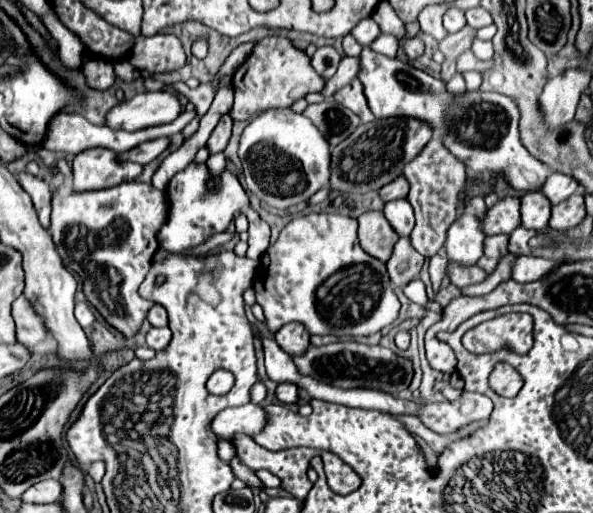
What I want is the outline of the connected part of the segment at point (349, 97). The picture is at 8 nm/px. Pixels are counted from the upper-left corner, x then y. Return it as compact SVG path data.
M353 79L349 85L345 85L341 91L337 91L335 101L341 103L343 107L351 109L361 119L361 123L369 123L375 119L375 115L367 107L367 99L363 95L363 87L361 87L359 79Z

